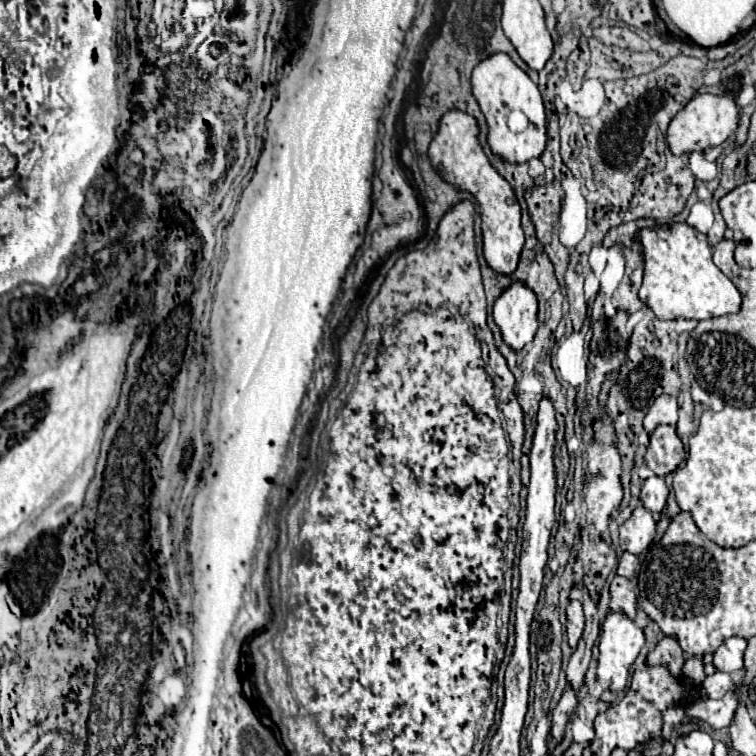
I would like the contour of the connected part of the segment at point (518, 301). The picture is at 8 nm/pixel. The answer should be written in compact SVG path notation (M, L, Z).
M521 280L507 286L493 306L493 318L503 332L503 340L523 350L537 332L537 296Z

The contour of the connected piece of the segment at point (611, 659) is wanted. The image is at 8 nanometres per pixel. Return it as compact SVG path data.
M621 612L607 614L607 618L603 622L603 628L601 628L599 668L597 668L597 680L601 682L603 690L611 690L611 692L625 690L625 686L629 682L629 668L635 662L635 658L639 656L639 650L643 648L643 644L645 644L643 630L633 620L629 620Z

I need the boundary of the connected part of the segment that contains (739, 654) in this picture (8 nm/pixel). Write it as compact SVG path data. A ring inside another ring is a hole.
M737 636L725 640L725 644L721 644L717 648L717 652L713 654L715 670L719 670L719 672L737 672L737 670L741 670L745 648L747 648L747 642L737 638Z

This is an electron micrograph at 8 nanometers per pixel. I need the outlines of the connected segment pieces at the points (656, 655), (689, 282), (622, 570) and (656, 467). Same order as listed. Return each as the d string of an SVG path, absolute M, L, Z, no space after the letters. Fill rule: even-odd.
M665 636L657 646L655 650L651 650L651 654L647 656L647 664L649 666L661 666L667 668L675 678L681 674L681 668L683 668L683 650L679 648L677 640L671 638L671 636Z
M685 222L659 224L657 228L639 230L643 248L643 286L639 298L661 320L693 318L707 320L715 316L735 314L741 306L741 294L733 282L713 264L707 236Z
M623 552L621 560L619 560L619 568L617 568L617 574L619 576L625 576L625 578L631 578L635 574L635 568L637 568L639 560L635 554L631 552Z
M667 424L657 426L655 432L651 434L651 444L645 454L647 466L657 476L665 476L673 472L683 460L685 460L685 450L683 450L683 442L675 432L675 426L667 426Z

